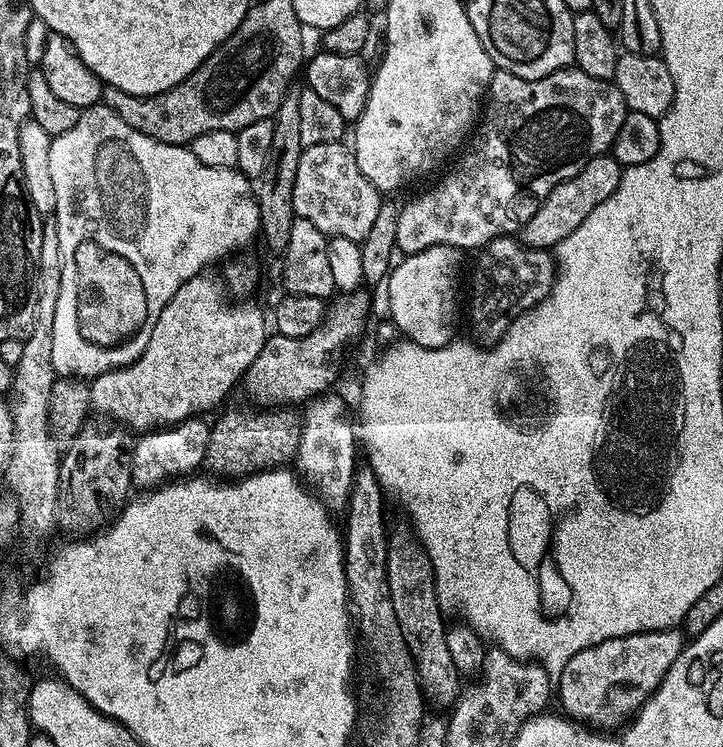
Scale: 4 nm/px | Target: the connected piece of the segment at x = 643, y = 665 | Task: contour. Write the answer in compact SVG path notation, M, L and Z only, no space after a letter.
M679 627L663 628L653 632L615 636L574 654L574 658L566 662L558 678L558 698L560 694L560 704L564 707L561 708L563 715L571 718L577 725L587 726L592 730L616 730L627 725L639 712L640 707L652 697L658 685L663 682L670 666L674 666L674 662L684 651L685 643L685 633Z

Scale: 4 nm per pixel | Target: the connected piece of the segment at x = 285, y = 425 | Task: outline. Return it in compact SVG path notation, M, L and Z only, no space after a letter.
M284 406L263 410L247 407L228 408L212 424L204 464L213 477L243 478L253 472L267 472L287 465L295 457L300 441L301 417Z

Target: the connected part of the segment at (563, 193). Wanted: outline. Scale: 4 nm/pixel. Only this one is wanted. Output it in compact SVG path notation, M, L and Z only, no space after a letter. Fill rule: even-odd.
M610 154L596 156L574 178L554 186L545 200L540 201L538 210L530 222L526 222L522 229L522 239L530 248L543 248L545 250L555 249L556 245L561 244L614 190L618 190L618 182L622 178L624 168Z

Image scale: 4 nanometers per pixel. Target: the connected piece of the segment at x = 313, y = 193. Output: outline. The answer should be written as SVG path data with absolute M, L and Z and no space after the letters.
M347 143L315 144L305 148L298 162L298 174L294 178L294 210L297 217L314 222L318 230L331 238L348 238L357 242L364 239L376 228L380 216L379 192L358 170L355 151Z

